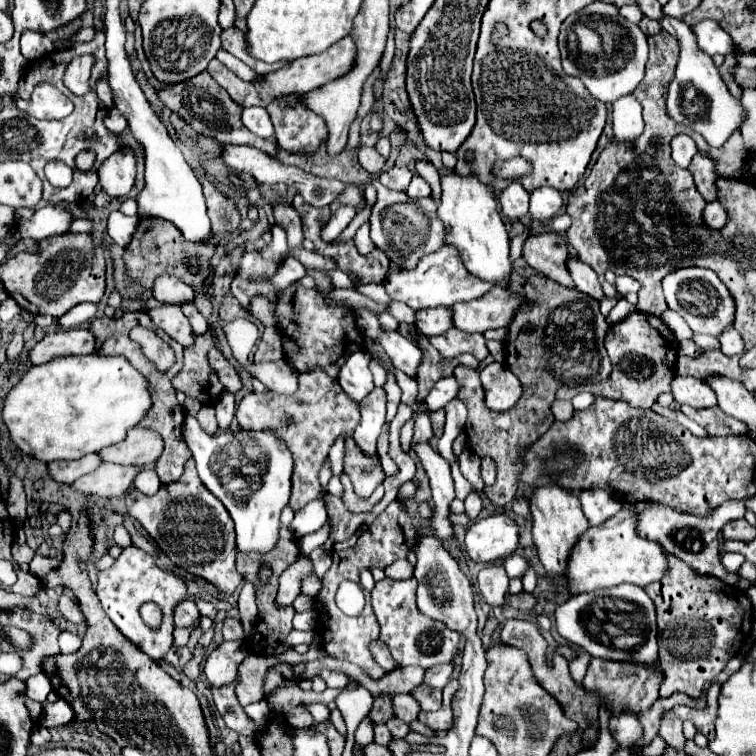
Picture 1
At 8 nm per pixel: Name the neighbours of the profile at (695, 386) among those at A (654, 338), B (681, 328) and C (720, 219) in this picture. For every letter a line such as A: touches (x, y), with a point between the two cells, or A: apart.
A: touches (671, 385)
B: apart
C: apart

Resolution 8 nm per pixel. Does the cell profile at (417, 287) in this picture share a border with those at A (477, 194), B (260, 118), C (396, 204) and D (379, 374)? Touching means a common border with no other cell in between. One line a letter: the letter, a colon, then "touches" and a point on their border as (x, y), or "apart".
A: touches (467, 268)
B: apart
C: touches (420, 260)
D: apart

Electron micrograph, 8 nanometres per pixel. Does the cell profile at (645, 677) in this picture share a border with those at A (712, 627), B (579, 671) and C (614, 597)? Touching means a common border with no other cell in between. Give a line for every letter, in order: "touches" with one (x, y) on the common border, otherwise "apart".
A: touches (662, 680)
B: touches (586, 672)
C: touches (626, 660)

